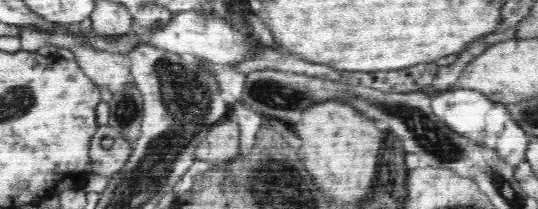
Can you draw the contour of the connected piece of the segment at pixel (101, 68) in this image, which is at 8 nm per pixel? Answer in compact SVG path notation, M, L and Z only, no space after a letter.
M20 27L19 30L22 50L36 52L43 45L55 45L60 49L70 49L74 54L74 60L77 61L77 64L82 68L83 72L95 82L95 85L98 85L98 88L106 87L108 91L111 91L111 93L114 94L118 93L118 91L128 89L134 82L133 80L130 80L132 77L131 68L128 65L128 58L124 55L120 55L120 53L100 52L96 51L96 48L85 47L85 45L81 45L79 39L68 36L68 34L32 32L32 30L24 27Z

